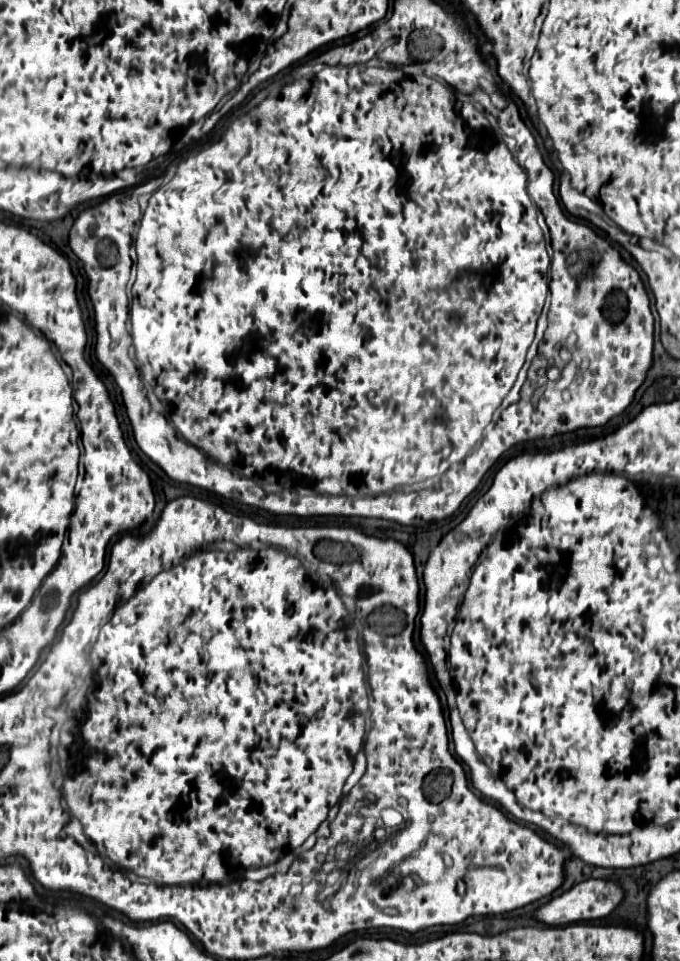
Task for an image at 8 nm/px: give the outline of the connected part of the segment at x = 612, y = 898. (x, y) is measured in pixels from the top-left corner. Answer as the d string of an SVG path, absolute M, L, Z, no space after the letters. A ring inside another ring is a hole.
M588 879L574 885L570 891L562 893L560 897L548 901L544 907L540 907L536 911L536 919L546 925L568 925L576 921L600 919L600 917L610 915L622 903L622 899L624 899L624 889L618 883L606 881L606 879Z

